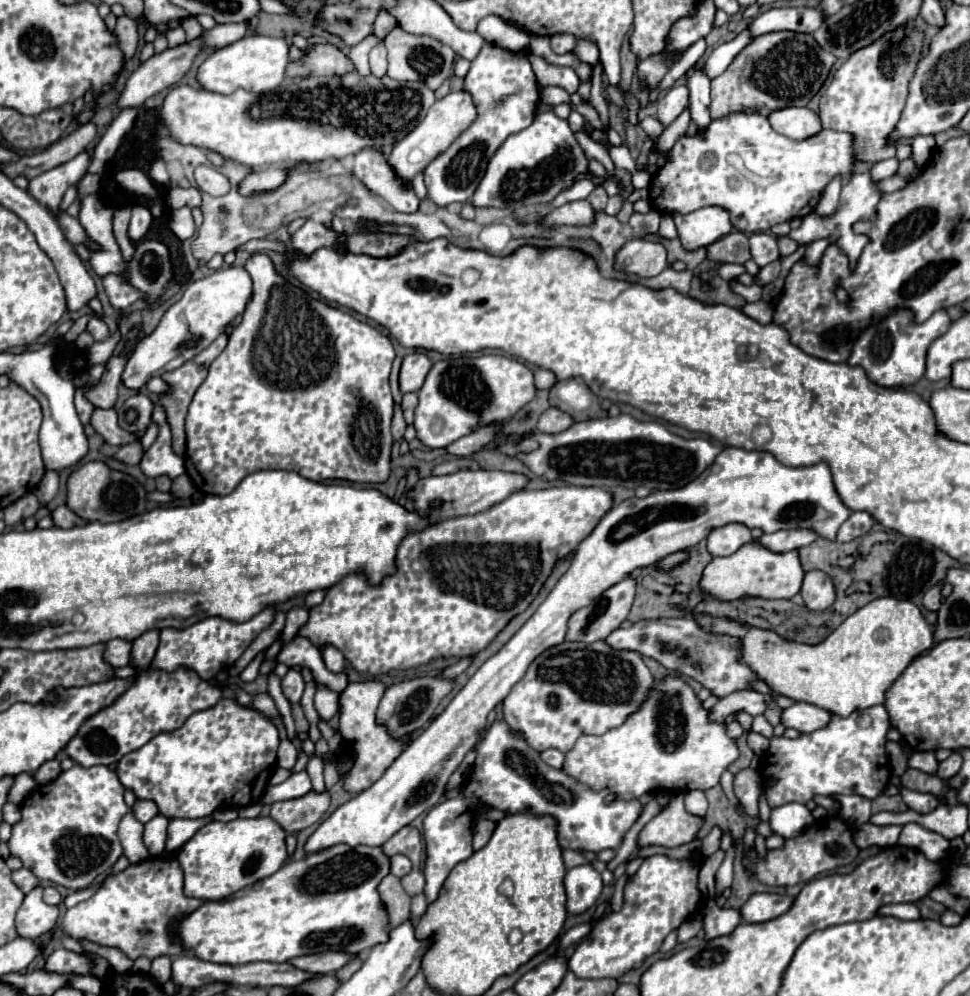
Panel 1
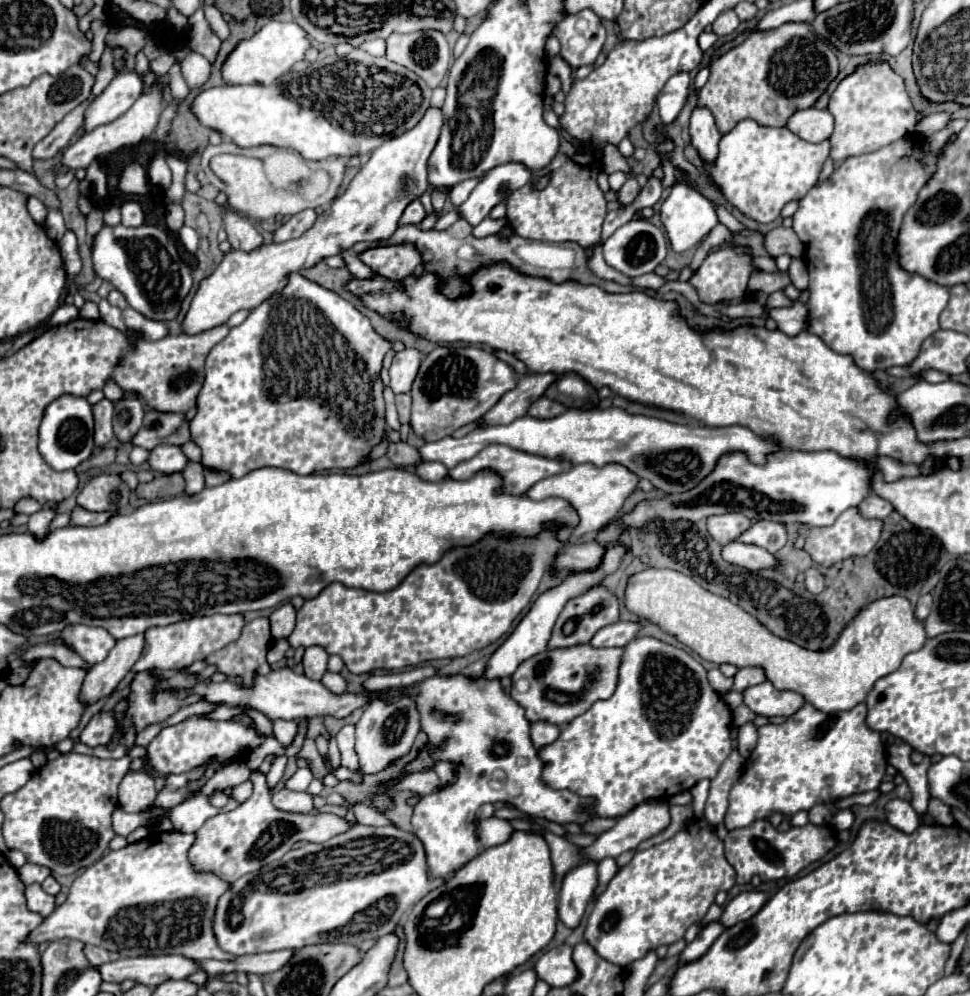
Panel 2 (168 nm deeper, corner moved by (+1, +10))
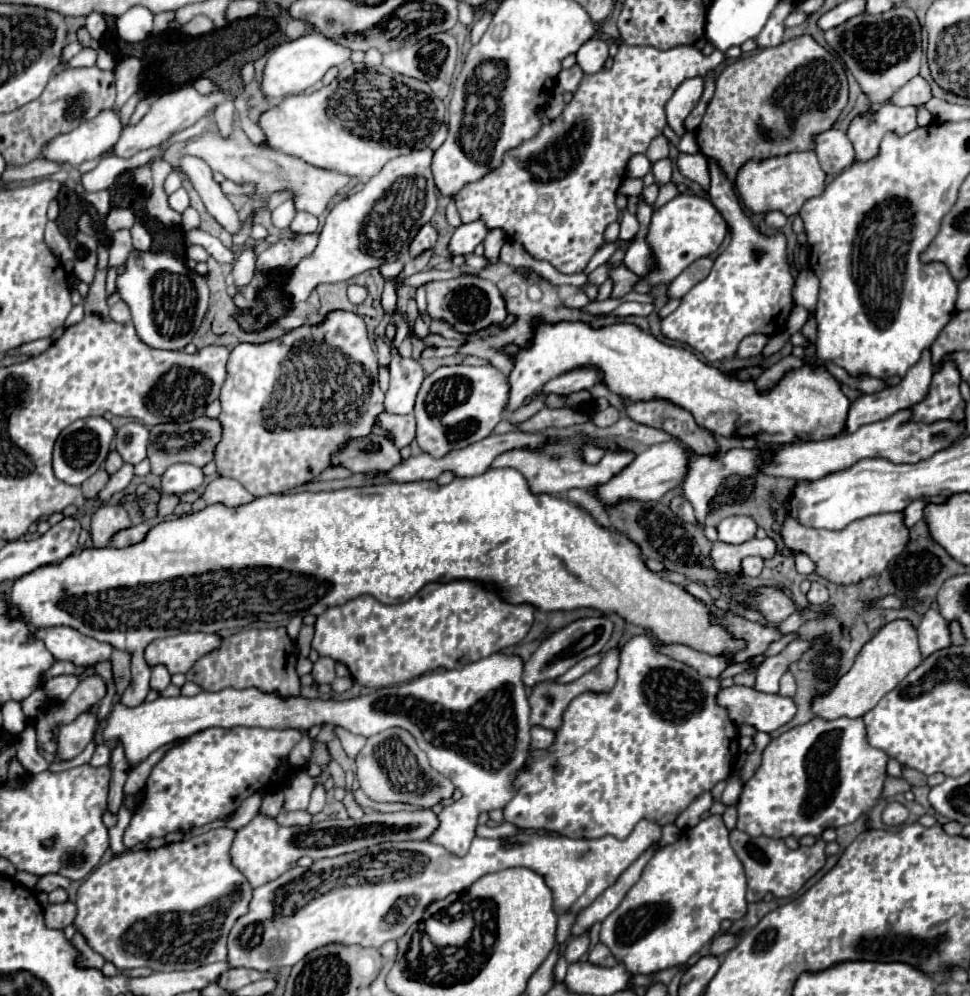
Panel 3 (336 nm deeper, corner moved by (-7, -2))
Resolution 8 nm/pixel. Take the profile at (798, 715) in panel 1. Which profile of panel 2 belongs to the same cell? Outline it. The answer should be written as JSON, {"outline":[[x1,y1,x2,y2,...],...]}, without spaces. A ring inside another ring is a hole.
{"outline":[[763,681,761,685,753,685,743,691,743,705,747,705,753,713,763,717,773,717,773,715,789,717,803,703,805,701,799,693,779,691,773,687,771,681]]}

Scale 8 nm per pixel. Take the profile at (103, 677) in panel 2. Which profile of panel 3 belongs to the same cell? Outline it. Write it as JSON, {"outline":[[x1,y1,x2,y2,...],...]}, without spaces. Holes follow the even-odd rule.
{"outline":[[97,707,87,709,85,713,77,715,69,725,59,727,57,757,63,761,77,757,87,747,87,743,91,741,95,727,97,727]]}

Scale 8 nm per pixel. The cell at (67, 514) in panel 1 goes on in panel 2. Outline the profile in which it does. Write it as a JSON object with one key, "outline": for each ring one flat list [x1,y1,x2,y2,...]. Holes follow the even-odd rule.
{"outline":[[75,507,73,513,71,513,71,521,73,525,103,525,107,523,115,513,91,513,91,511,85,511,81,507]]}

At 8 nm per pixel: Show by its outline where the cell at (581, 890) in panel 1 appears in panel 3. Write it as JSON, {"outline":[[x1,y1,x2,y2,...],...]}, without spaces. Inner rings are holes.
{"outline":[[585,933,585,937,571,937,567,943,567,951,565,951,565,959,569,963,579,961,589,949,589,935]]}

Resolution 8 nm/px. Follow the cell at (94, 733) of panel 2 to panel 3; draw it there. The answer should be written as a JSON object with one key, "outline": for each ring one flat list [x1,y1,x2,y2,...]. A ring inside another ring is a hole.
{"outline":[[99,743,97,745,97,749,95,749,95,753,93,753,93,759,91,759,91,765,93,767,101,767,101,765,107,765,109,763,109,745,105,745,105,743]]}

